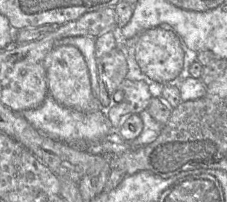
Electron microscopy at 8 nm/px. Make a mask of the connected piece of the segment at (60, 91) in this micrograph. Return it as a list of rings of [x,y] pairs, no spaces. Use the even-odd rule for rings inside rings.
[[[73,45],[54,46],[45,59],[49,95],[59,104],[81,112],[100,109],[91,89],[89,71],[81,52]]]

